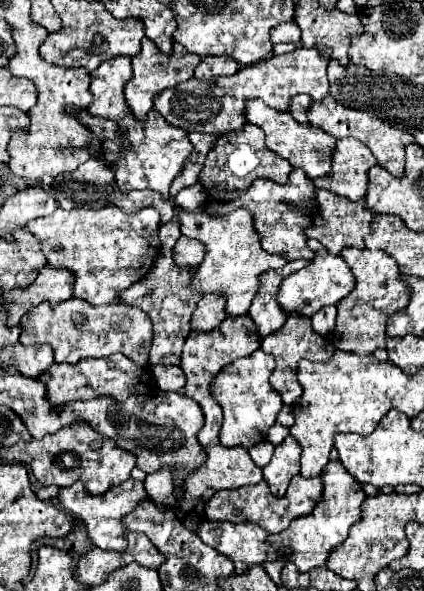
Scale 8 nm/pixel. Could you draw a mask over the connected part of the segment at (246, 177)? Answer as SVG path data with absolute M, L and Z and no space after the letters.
M244 124L242 130L232 130L230 134L222 134L216 138L210 154L206 156L204 168L200 172L198 182L204 188L222 186L222 190L246 190L256 178L270 178L274 182L286 182L292 166L284 158L278 158L272 150L266 150L264 134L254 124Z

